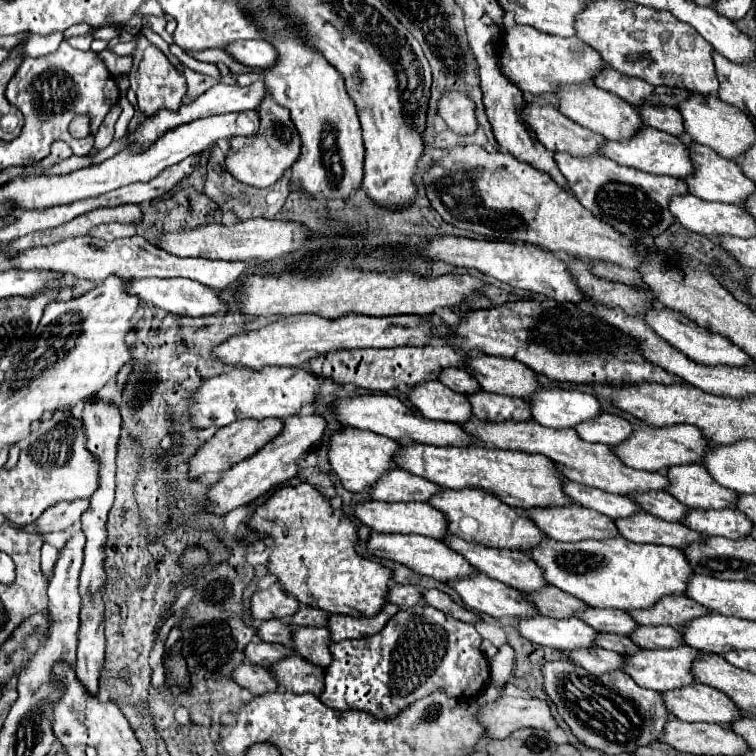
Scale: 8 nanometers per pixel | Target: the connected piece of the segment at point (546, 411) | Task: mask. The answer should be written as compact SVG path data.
M549 387L531 397L533 419L551 429L567 429L591 421L603 413L601 401L583 391Z

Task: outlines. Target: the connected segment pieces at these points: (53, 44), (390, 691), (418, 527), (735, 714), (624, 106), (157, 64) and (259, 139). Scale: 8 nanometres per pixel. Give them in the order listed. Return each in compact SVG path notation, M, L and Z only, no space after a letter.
M55 31L51 35L31 35L25 45L25 55L27 57L41 57L41 55L53 53L61 41L63 41L61 31Z
M425 603L399 611L377 635L333 643L331 653L333 663L325 673L325 691L321 701L339 711L359 709L375 717L393 717L399 709L427 693L433 693L435 689L445 689L451 697L475 697L489 681L489 663L481 653L481 635L477 629L471 623L457 621Z
M363 501L355 507L359 521L379 533L419 533L443 539L449 533L447 515L429 503Z
M695 683L685 689L665 691L663 699L671 715L681 721L703 721L729 727L743 717L727 693L709 685Z
M579 85L579 87L563 89L563 93L557 93L557 97L561 99L561 113L565 117L573 119L575 123L579 123L595 133L601 133L609 141L625 141L645 127L643 117L639 115L639 107L635 107L635 105L627 103L625 99L617 97L615 93L599 89L595 85Z
M145 37L139 39L137 49L133 51L133 69L129 73L129 81L131 81L131 89L137 95L137 105L139 109L147 115L153 117L155 113L167 109L167 111L177 111L183 105L183 99L187 95L187 85L185 85L185 77L181 71L177 71L167 57L155 47L151 45Z
M269 97L267 101L263 101L263 105L259 107L261 113L261 129L255 137L247 139L247 143L239 149L233 149L227 155L227 171L241 183L245 185L253 185L253 187L269 187L273 185L277 179L281 179L285 175L287 169L291 169L291 165L299 159L301 155L301 139L299 139L299 131L293 125L291 117L289 117L289 109L273 103Z

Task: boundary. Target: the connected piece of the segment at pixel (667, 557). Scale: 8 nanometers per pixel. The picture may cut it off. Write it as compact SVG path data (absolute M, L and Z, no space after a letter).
M623 537L603 541L543 541L529 553L545 571L547 583L583 599L591 607L607 607L621 611L649 609L667 595L685 595L693 567L685 553L677 547L641 545Z

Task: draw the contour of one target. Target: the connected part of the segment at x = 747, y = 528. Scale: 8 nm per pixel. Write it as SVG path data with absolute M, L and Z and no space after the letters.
M721 509L721 511L695 511L685 517L683 521L687 527L699 531L705 537L727 537L727 539L741 539L749 537L753 523L751 519L739 509Z

